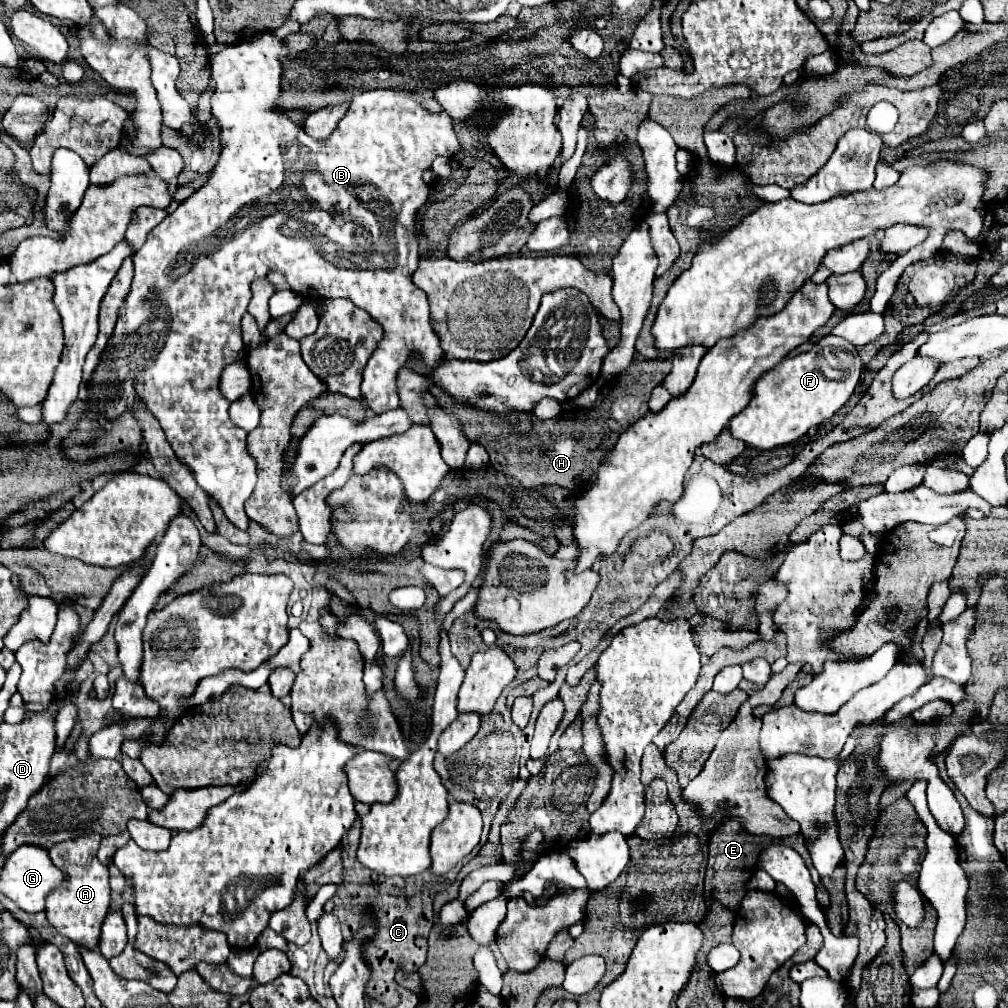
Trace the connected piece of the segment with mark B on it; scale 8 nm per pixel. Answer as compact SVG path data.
M262 33L256 35L250 41L242 41L240 45L228 47L222 53L218 53L216 57L212 57L210 61L210 69L212 69L212 79L214 79L214 93L212 93L212 113L218 119L220 125L220 143L222 143L222 151L220 151L220 159L216 163L216 167L212 169L212 175L208 177L208 181L196 191L192 193L186 201L182 201L178 205L178 209L170 215L166 215L166 219L156 225L146 243L132 255L134 259L134 281L130 287L130 293L124 301L124 305L118 311L118 321L114 327L114 333L100 357L98 367L94 369L92 377L84 383L86 389L96 387L96 385L128 385L128 393L124 393L124 397L112 395L106 397L108 405L98 405L98 407L86 407L86 413L98 413L102 415L106 421L114 421L116 417L128 413L134 405L134 401L142 401L146 405L146 409L158 419L160 427L166 433L166 439L170 443L170 447L174 449L174 455L180 463L184 463L186 467L190 467L190 471L194 473L196 483L222 507L224 515L228 517L228 521L242 531L248 531L250 519L244 511L244 503L246 499L252 495L252 487L256 485L256 461L254 457L248 453L246 447L246 437L248 433L240 427L236 427L228 415L228 407L230 401L220 393L220 375L222 369L234 361L244 363L246 361L246 351L244 351L244 341L242 341L242 331L240 331L240 319L246 313L248 301L250 301L250 283L256 277L266 277L270 271L280 271L282 275L286 275L290 287L302 295L304 299L312 301L312 299L330 299L330 297L344 297L350 299L356 307L364 309L370 313L370 317L382 325L384 329L384 337L378 343L378 347L374 349L370 361L364 367L364 381L362 381L362 399L368 403L368 407L374 413L384 413L390 409L398 409L400 407L400 397L398 397L398 389L396 389L396 377L398 371L408 367L408 361L412 357L422 359L422 363L426 367L436 367L442 359L444 359L444 351L440 347L440 337L434 331L432 323L430 323L430 307L428 307L428 297L422 289L418 289L412 283L412 273L418 269L420 263L420 253L418 253L418 237L416 237L416 217L418 211L424 207L424 203L430 197L430 189L428 185L422 181L422 171L426 167L432 165L432 161L436 157L452 157L460 151L460 143L458 137L454 133L454 121L450 119L450 115L446 111L442 113L430 113L420 101L416 101L408 91L400 91L400 89L374 89L374 91L364 91L362 95L352 99L352 105L348 109L348 113L340 119L338 127L332 131L330 137L318 141L312 139L310 135L306 135L292 119L288 119L280 107L276 107L274 103L280 99L280 85L282 85L282 61L280 57L286 57L290 53L290 49L286 49L286 45L274 37L272 33Z

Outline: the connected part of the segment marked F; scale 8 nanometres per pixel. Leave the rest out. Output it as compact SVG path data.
M826 335L810 351L786 357L774 371L768 371L756 383L750 405L730 421L730 431L736 439L762 451L790 445L804 437L810 427L824 425L852 397L860 373L862 361L856 347L842 337Z

